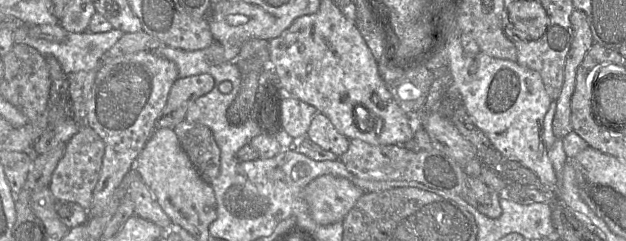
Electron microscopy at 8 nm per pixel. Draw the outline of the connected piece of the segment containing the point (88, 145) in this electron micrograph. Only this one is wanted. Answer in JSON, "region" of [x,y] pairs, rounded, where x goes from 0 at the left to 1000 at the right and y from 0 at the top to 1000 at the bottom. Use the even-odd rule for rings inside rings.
{"region":[[[128,510],[126,544],[107,589],[80,751],[78,780],[91,834],[120,838],[141,876],[158,747],[166,627],[168,598],[158,560],[136,510]]]}

